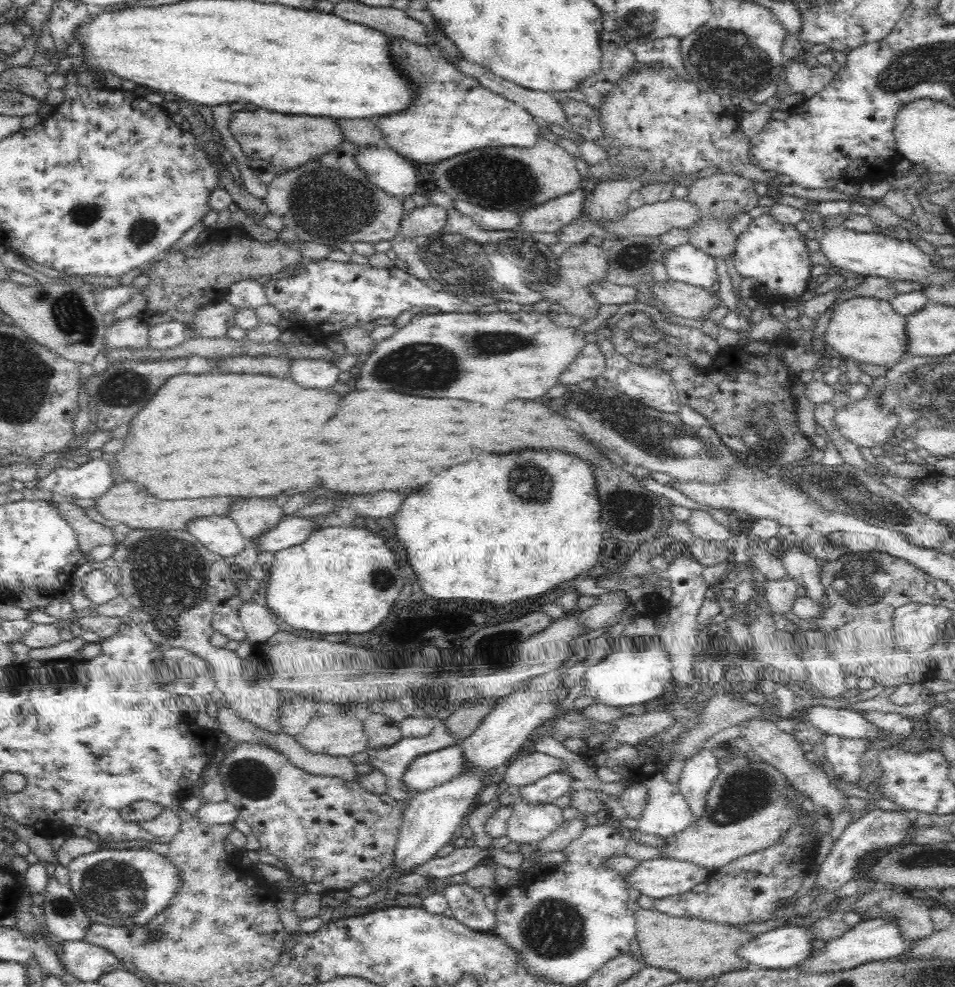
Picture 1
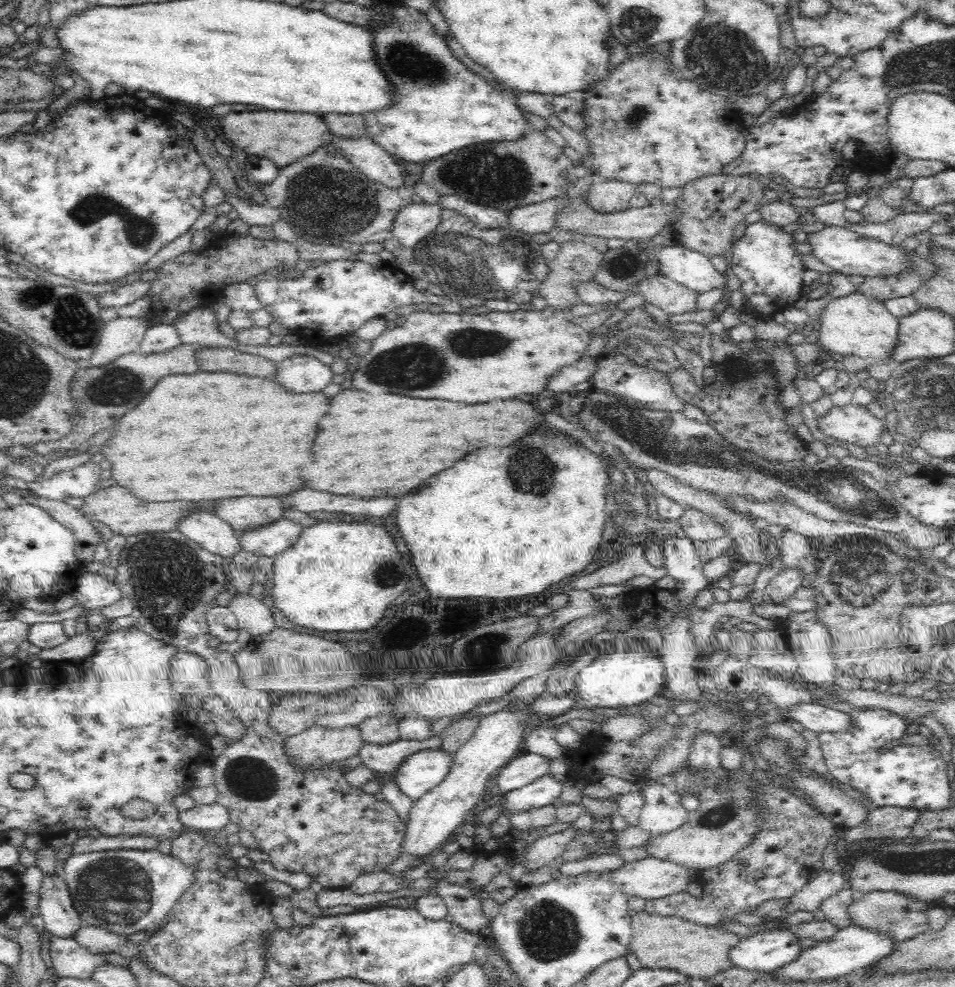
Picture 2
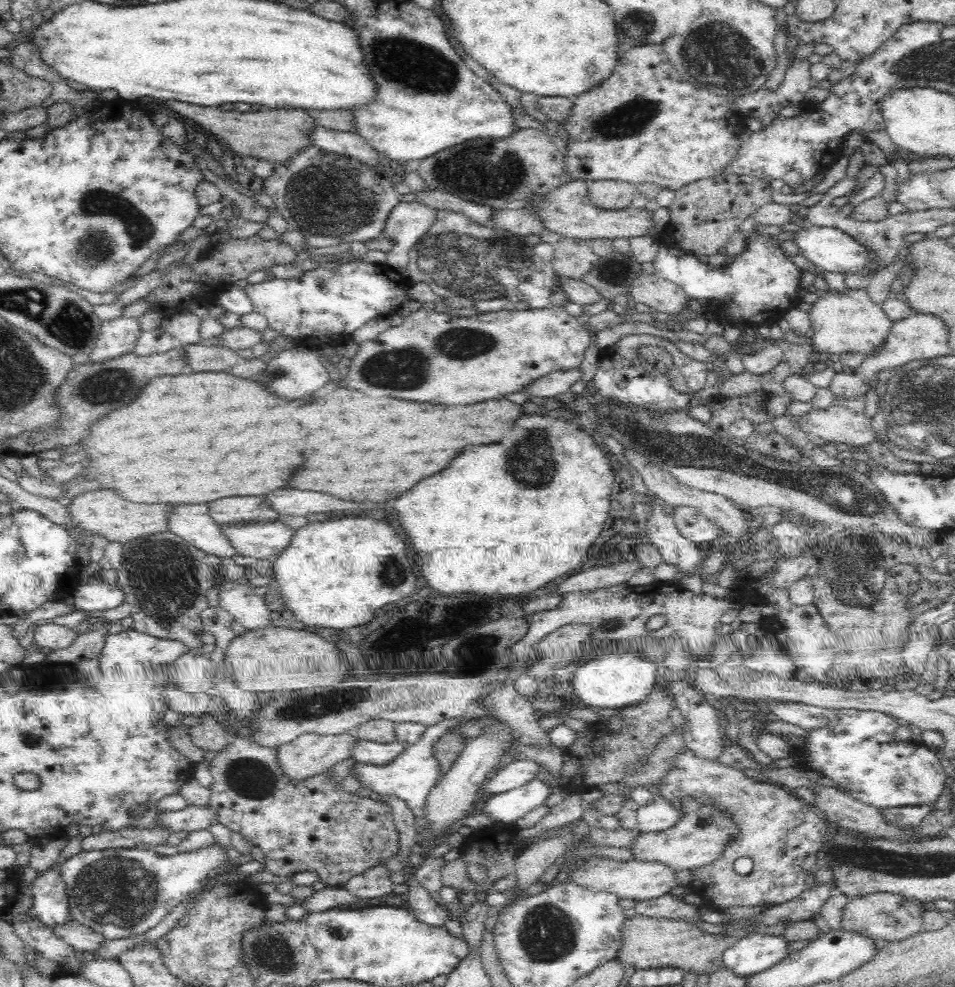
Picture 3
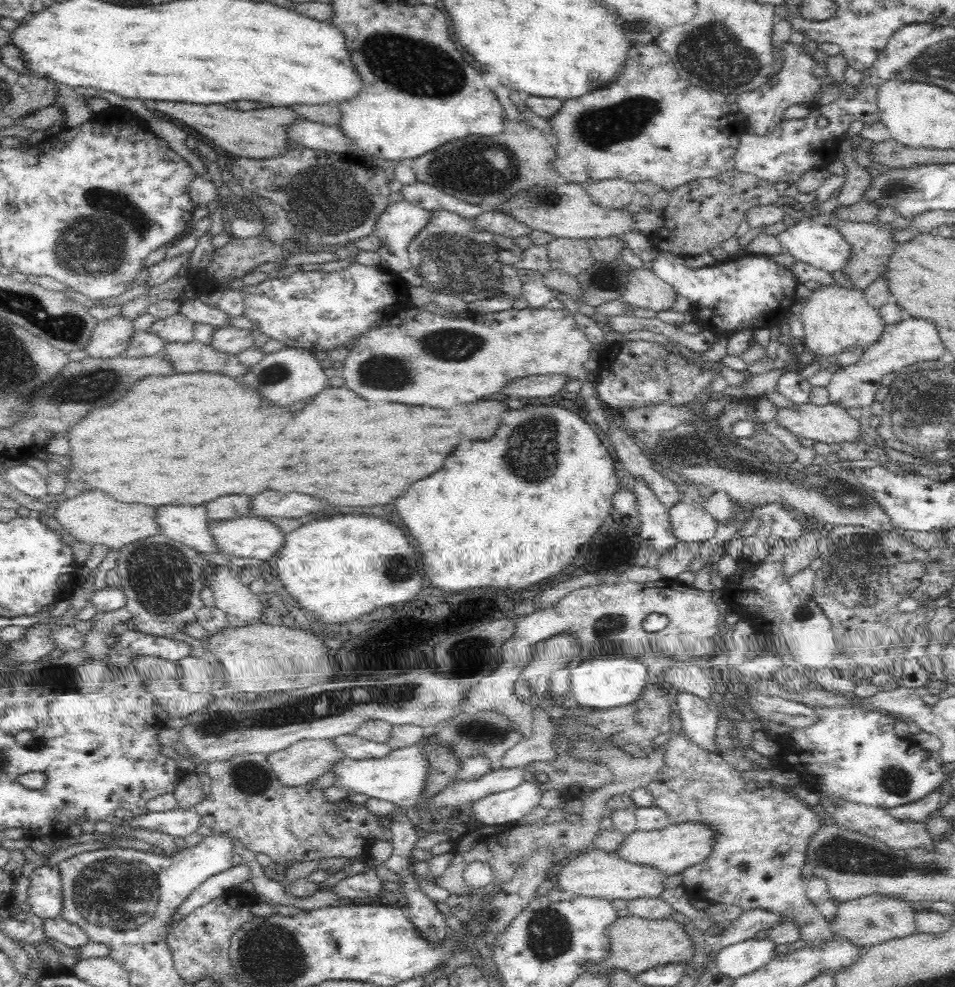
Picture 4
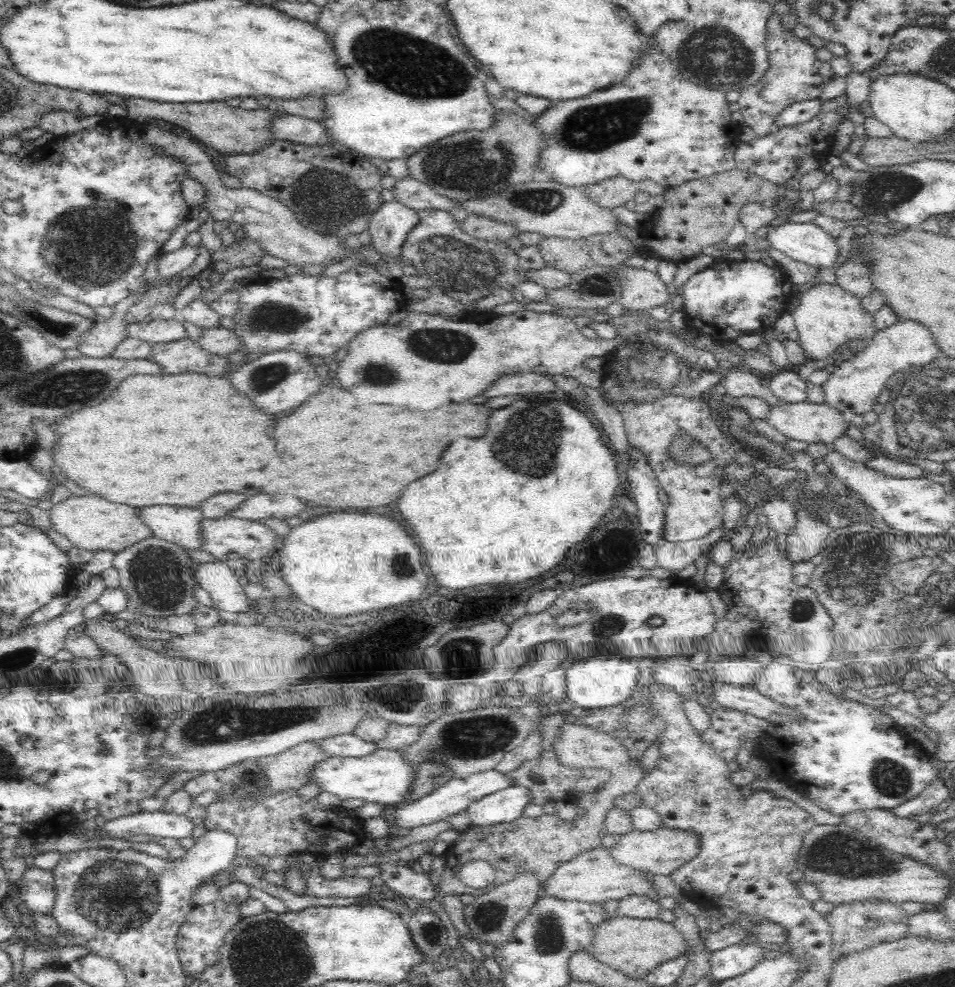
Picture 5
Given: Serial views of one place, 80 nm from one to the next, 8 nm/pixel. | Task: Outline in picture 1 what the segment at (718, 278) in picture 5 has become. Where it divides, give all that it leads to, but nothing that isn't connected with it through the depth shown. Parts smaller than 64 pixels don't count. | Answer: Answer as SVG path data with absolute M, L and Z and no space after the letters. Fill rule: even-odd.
M765 209L763 215L758 218L751 219L751 223L748 228L737 236L736 248L734 252L735 259L735 272L741 278L753 278L754 285L751 290L752 296L757 298L758 304L777 304L778 302L784 303L788 300L796 300L800 298L805 291L811 287L811 283L808 280L810 276L810 251L806 249L806 245L802 241L806 236L799 234L797 230L793 228L793 225L783 225L776 220L772 219ZM690 243L666 250L663 264L670 281L706 289L718 282L714 259Z

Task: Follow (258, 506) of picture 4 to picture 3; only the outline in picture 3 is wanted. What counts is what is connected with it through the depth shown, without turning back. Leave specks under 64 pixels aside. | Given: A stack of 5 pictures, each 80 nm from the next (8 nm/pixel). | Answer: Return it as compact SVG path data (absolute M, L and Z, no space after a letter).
M274 490L264 496L264 500L280 515L306 516L336 510L358 510L362 504L344 502L322 492L302 492L302 490Z

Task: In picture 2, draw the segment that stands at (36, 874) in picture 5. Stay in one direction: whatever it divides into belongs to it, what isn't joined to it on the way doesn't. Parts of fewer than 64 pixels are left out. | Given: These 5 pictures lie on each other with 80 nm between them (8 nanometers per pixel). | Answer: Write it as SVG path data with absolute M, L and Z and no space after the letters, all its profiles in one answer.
M56 872L45 875L39 889L40 903L36 914L44 920L47 932L70 937L82 925L73 908L72 898L64 879Z

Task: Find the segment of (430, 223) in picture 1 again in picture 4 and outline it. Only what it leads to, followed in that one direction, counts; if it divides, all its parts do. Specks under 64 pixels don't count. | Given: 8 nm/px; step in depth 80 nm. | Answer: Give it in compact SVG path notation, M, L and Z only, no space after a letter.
M404 200L394 201L382 210L382 214L376 220L374 230L372 230L372 234L377 238L376 252L390 264L392 270L395 270L396 273L404 272L404 270L413 267L406 248L408 248L410 240L428 224L428 220L430 220L429 211Z

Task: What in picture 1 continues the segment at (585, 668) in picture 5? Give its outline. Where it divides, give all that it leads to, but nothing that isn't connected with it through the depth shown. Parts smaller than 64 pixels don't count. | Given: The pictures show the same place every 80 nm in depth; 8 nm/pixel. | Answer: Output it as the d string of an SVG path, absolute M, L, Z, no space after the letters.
M656 638L656 646L652 650L642 650L642 652L614 652L602 658L597 664L591 665L582 676L584 681L584 694L592 699L596 699L596 703L610 705L612 707L650 705L651 703L665 697L665 692L669 691L666 687L672 681L672 673L670 673L670 659L666 655L663 646L658 646L658 638Z

